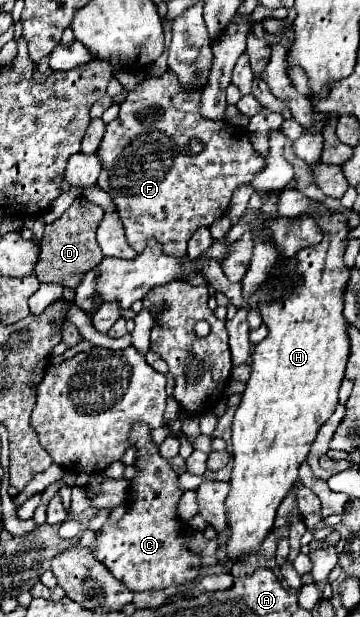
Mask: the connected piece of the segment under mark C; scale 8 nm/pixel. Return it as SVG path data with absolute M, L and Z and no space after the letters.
M136 425L130 433L130 445L138 449L138 477L130 485L128 513L118 523L106 523L92 551L98 561L102 561L116 579L120 579L132 591L166 589L170 585L182 585L192 581L200 569L200 557L190 553L182 537L182 525L176 519L176 505L182 495L178 487L178 475L160 457L158 447L150 443L150 429L146 425Z

